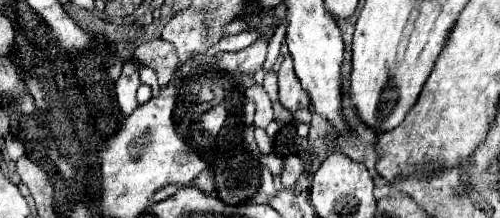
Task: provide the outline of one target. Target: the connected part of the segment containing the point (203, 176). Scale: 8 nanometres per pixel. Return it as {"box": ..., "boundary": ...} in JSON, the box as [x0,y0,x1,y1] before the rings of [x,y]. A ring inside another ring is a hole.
{"box":[198,172,216,195],"boundary":[[[202,172],[198,176],[198,187],[207,195],[214,194],[216,189],[213,181],[213,172]]]}

